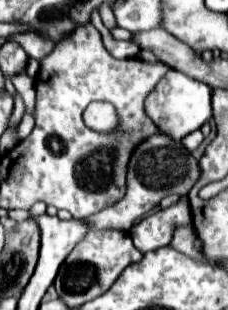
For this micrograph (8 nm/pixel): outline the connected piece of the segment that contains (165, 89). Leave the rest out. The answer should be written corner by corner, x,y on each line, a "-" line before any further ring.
169,70
163,82
159,82
159,86
151,92
151,98
147,98
145,110
163,134
169,134
175,140
183,140
187,134
199,130
207,120
211,120
211,88
205,82
185,76
183,72

